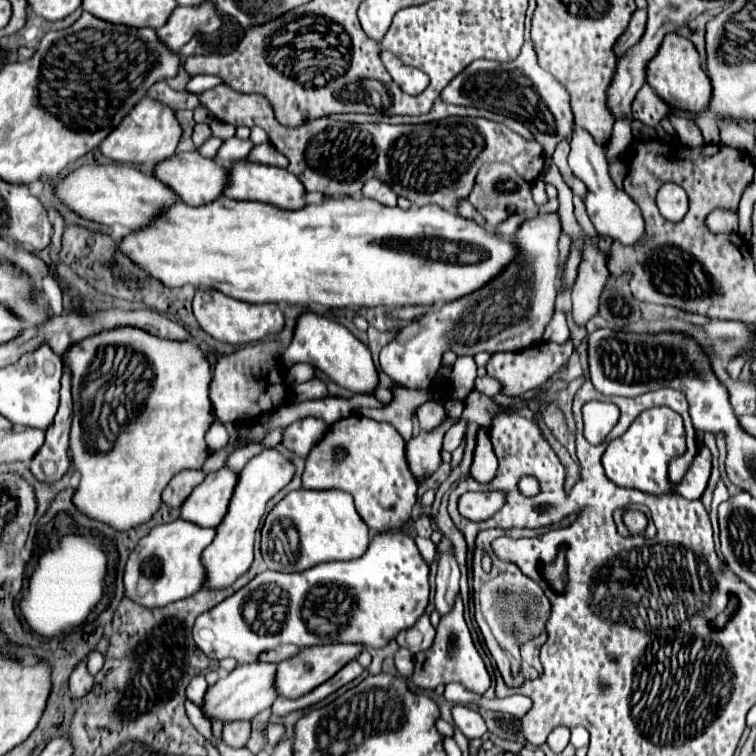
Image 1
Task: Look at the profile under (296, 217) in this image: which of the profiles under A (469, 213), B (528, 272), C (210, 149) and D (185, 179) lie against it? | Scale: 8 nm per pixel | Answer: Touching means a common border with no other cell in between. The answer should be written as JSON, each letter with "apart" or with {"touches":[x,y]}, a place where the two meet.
{"A":{"touches":[469,219]},"B":{"touches":[484,283]},"C":"apart","D":{"touches":[199,204]}}

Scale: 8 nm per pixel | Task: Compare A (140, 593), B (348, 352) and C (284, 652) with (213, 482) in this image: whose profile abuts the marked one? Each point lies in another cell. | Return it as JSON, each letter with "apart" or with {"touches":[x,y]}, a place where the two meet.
{"A":{"touches":[195,522]},"B":"apart","C":"apart"}

